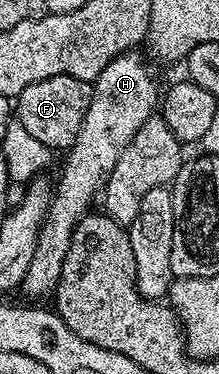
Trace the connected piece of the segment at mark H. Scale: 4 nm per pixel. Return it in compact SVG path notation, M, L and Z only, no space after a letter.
M126 53L115 57L99 73L97 79L92 80L93 96L91 106L87 108L87 117L83 117L83 129L79 129L79 137L73 142L72 147L68 148L65 159L65 168L61 171L61 176L55 179L55 190L49 200L49 212L45 218L45 223L41 227L41 232L35 245L35 257L31 257L31 266L27 268L27 277L23 277L20 285L22 292L26 291L29 295L47 295L56 292L57 283L63 273L63 261L67 257L67 249L71 245L73 230L76 229L79 221L84 215L90 214L93 203L93 194L100 192L109 180L109 175L115 169L123 149L131 145L131 137L139 128L154 118L155 112L159 107L159 91L157 95L157 79L153 76L151 68L145 64L145 59L141 53Z

